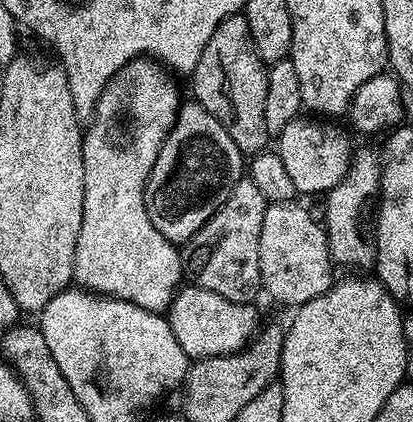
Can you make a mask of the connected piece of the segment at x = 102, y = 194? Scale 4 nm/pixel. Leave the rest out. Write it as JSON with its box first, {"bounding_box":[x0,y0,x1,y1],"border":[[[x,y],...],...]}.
{"bounding_box":[72,57,182,314],"border":[[[137,57],[136,60],[123,65],[108,80],[108,86],[100,93],[96,110],[92,112],[83,130],[82,231],[78,233],[78,247],[74,253],[72,272],[75,284],[83,290],[126,300],[145,308],[148,312],[158,314],[163,314],[167,310],[177,289],[181,288],[182,253],[154,227],[146,211],[144,189],[148,185],[150,171],[158,159],[158,151],[162,151],[164,140],[172,132],[176,116],[180,114],[182,96],[180,97],[180,89],[176,86],[175,79],[177,80],[159,61],[148,57]]]}

